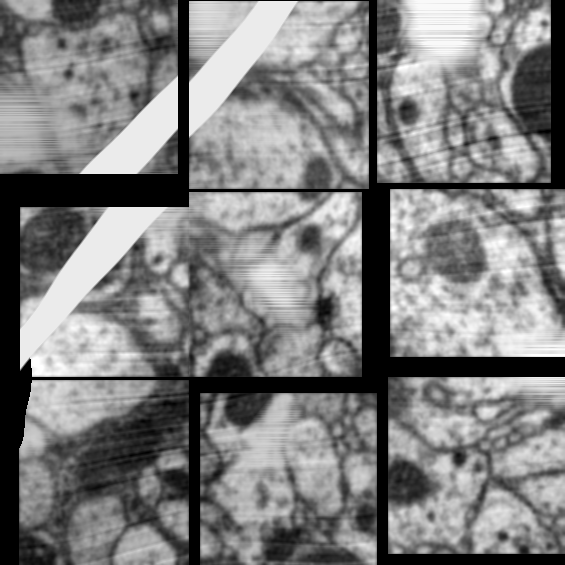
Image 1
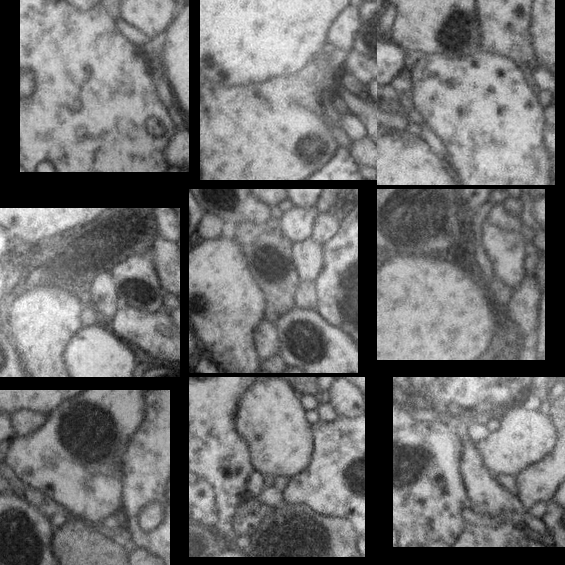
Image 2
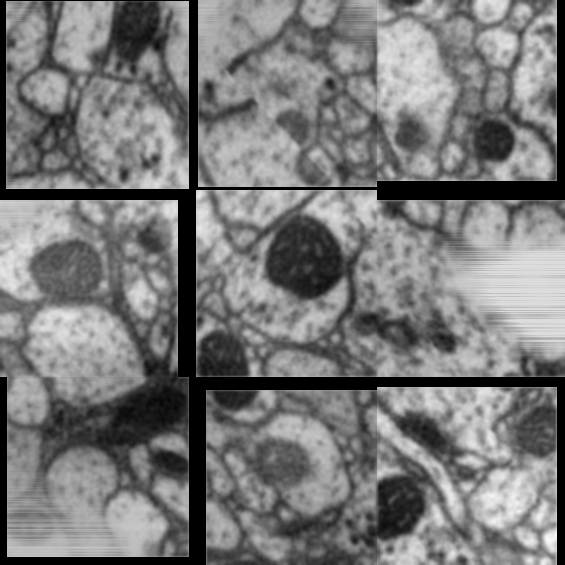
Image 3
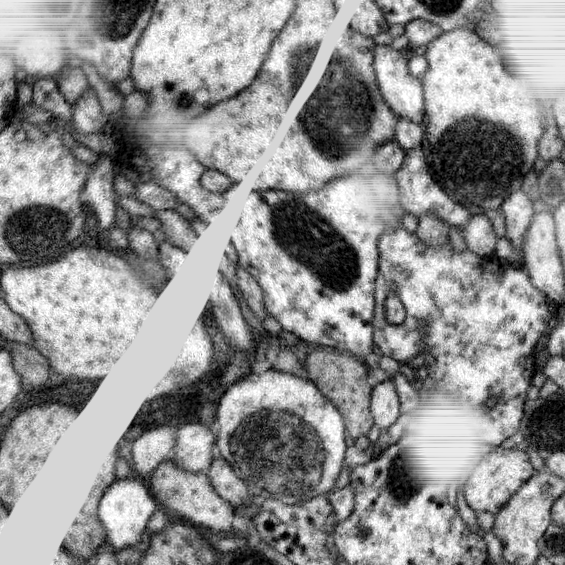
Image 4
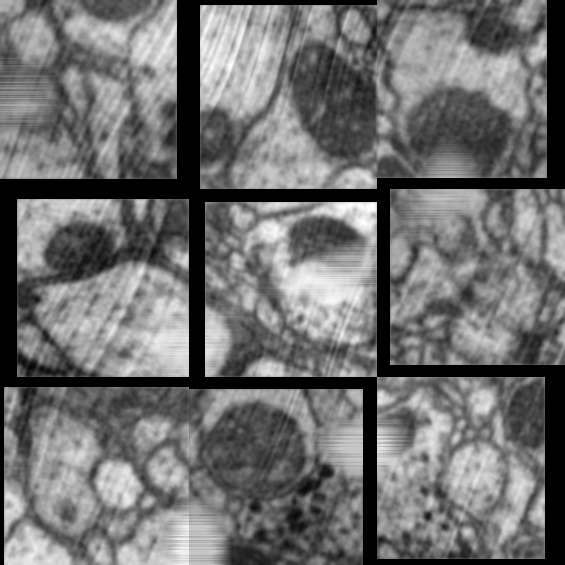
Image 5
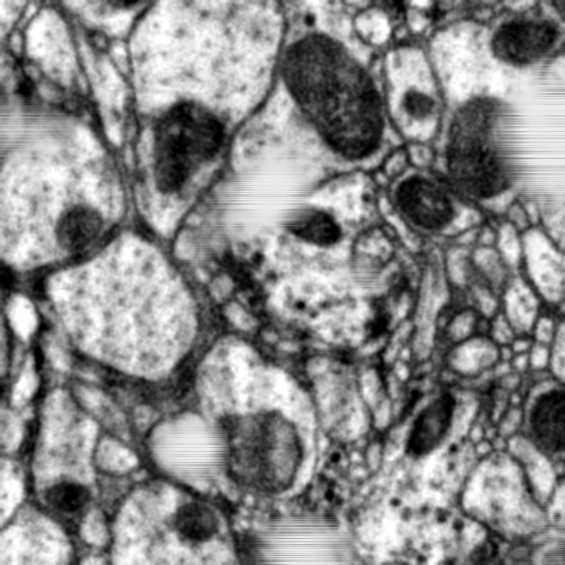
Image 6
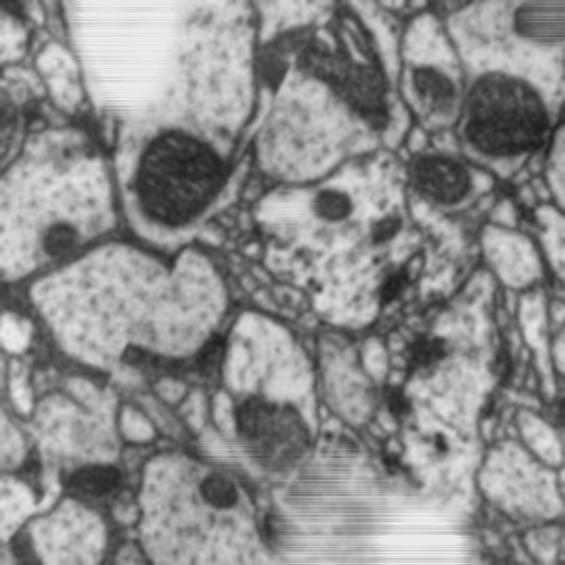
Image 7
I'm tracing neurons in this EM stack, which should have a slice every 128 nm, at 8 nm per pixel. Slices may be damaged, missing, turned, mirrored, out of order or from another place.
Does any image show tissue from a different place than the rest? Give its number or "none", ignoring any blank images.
none

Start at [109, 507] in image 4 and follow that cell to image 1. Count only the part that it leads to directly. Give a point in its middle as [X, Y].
[147, 564]

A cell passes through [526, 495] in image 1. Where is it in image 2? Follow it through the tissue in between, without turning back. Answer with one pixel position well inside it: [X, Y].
[538, 483]

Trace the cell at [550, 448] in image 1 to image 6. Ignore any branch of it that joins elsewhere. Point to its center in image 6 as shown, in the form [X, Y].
[499, 496]

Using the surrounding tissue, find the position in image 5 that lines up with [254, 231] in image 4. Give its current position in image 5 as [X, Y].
[267, 253]

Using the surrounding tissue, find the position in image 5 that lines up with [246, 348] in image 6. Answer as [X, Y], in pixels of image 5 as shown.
[282, 351]

